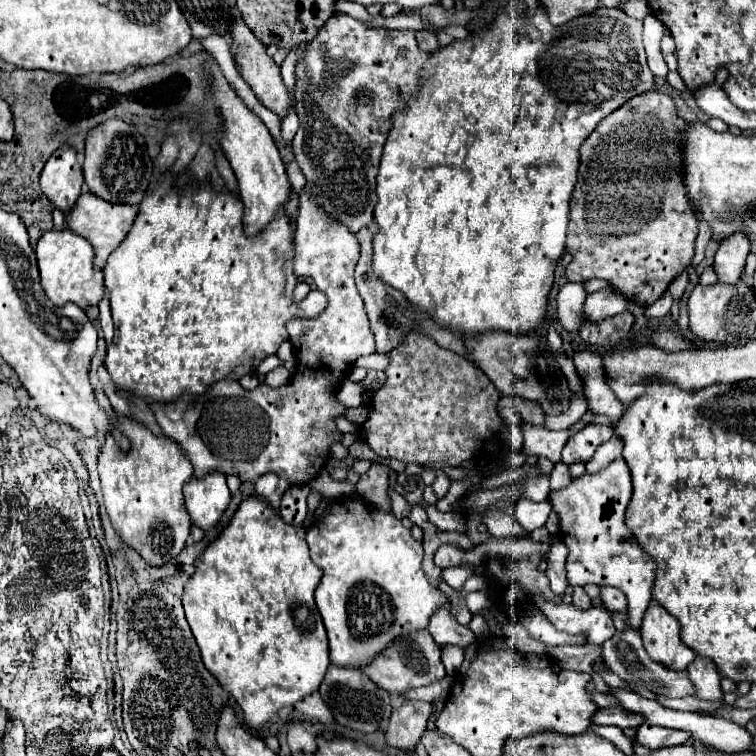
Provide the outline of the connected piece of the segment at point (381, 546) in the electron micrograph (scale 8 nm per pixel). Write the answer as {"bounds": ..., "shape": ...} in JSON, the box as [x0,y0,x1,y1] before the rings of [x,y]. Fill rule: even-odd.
{"bounds":[307,499,449,669],"shape":[[[339,499],[325,519],[311,525],[307,531],[307,545],[311,561],[323,569],[323,579],[315,589],[315,603],[329,635],[331,663],[337,667],[363,669],[397,637],[427,629],[431,615],[449,603],[449,597],[431,585],[421,567],[423,543],[413,539],[411,531],[403,527],[393,513],[383,513],[363,499]]]}

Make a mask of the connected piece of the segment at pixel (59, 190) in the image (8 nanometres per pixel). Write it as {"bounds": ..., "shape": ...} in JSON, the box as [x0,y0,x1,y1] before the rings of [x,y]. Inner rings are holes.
{"bounds":[41,145,83,215],"shape":[[[61,145],[45,163],[41,171],[41,189],[51,201],[53,207],[69,215],[75,207],[77,199],[81,197],[83,187],[83,173],[77,165],[75,149]]]}

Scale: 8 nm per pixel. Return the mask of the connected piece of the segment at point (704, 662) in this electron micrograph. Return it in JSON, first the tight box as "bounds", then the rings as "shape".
{"bounds":[687,657,723,701],"shape":[[[697,657],[687,669],[689,681],[693,683],[695,697],[701,701],[723,701],[721,675],[711,659]]]}

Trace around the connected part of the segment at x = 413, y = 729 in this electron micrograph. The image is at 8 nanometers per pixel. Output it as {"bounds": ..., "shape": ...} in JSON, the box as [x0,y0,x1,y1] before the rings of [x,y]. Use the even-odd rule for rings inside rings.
{"bounds":[385,701,433,753],"shape":[[[403,701],[397,709],[393,709],[393,715],[389,719],[389,727],[385,733],[387,745],[403,753],[415,751],[421,735],[427,729],[431,711],[433,707],[427,701]]]}

